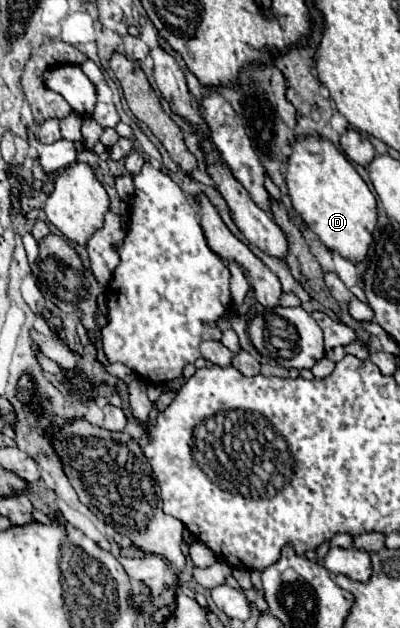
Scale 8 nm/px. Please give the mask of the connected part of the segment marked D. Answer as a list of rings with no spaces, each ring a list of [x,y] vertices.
[[[297,138],[287,166],[287,190],[293,208],[309,230],[333,252],[351,262],[367,258],[377,226],[377,200],[351,162],[325,138]]]

